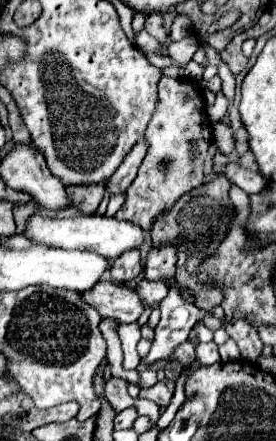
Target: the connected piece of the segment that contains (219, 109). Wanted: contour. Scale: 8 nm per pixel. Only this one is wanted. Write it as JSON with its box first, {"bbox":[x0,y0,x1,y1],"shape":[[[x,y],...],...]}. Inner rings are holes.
{"bbox":[206,90,228,124],"shape":[[[220,90],[218,94],[216,94],[216,102],[214,102],[214,106],[210,106],[210,108],[206,108],[206,114],[208,114],[208,120],[210,120],[210,124],[212,122],[218,122],[218,120],[222,120],[224,118],[224,114],[226,114],[226,108],[228,108],[228,98],[224,96],[224,92]],[[218,98],[224,98],[224,100],[218,100]]]}

